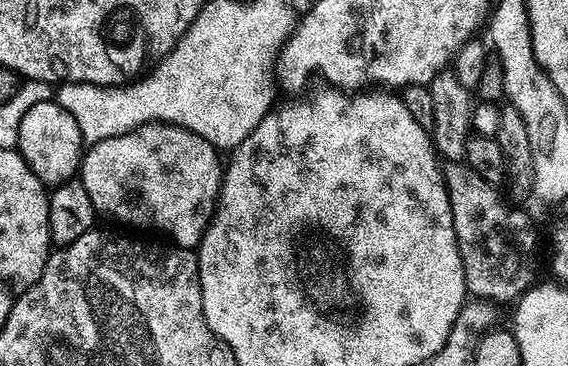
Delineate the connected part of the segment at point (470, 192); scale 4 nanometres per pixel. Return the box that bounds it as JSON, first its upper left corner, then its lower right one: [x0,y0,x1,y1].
[441,161,537,303]

